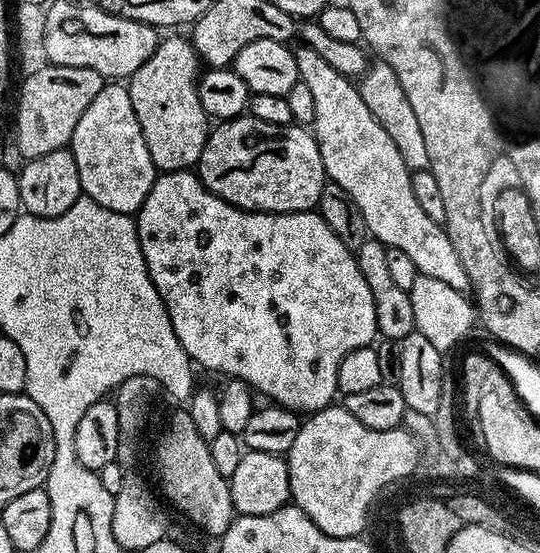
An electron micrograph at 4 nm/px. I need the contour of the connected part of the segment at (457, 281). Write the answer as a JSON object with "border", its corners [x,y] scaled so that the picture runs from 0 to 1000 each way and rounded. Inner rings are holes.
{"border":[[[556,80],[556,85],[550,81],[544,96],[552,108],[556,146],[567,152],[567,159],[574,159],[581,179],[581,217],[576,233],[596,275],[602,316],[633,340],[641,340],[648,362],[663,369],[670,383],[670,398],[678,398],[678,412],[687,429],[717,447],[728,445],[752,456],[752,463],[767,470],[776,494],[796,499],[804,506],[819,506],[819,514],[833,514],[833,521],[843,524],[865,526],[870,512],[863,499],[863,485],[856,485],[856,470],[848,470],[848,456],[841,456],[841,441],[833,441],[828,416],[817,403],[796,398],[789,383],[781,383],[781,374],[767,354],[763,309],[744,289],[744,275],[737,275],[715,231],[707,231],[707,224],[693,217],[685,195],[678,195],[678,181],[670,181],[661,150],[654,143],[633,137],[626,123],[611,123],[611,116],[604,116],[604,108],[596,108],[596,101],[589,101],[589,94],[581,94],[569,80]]]}

